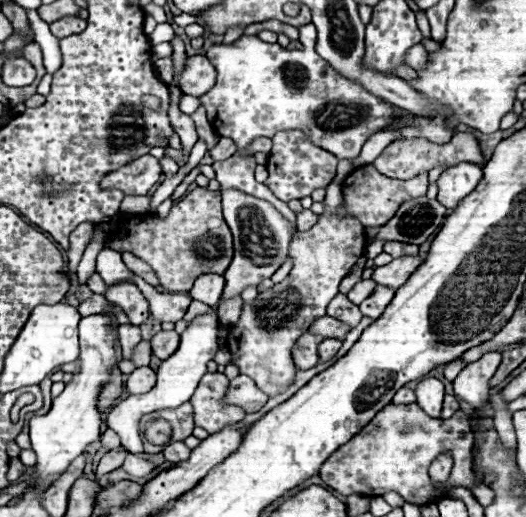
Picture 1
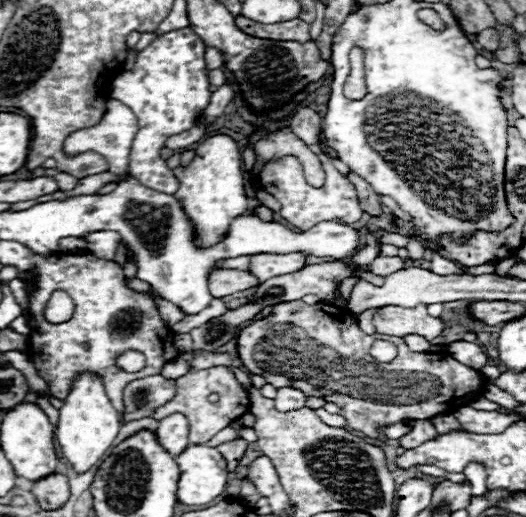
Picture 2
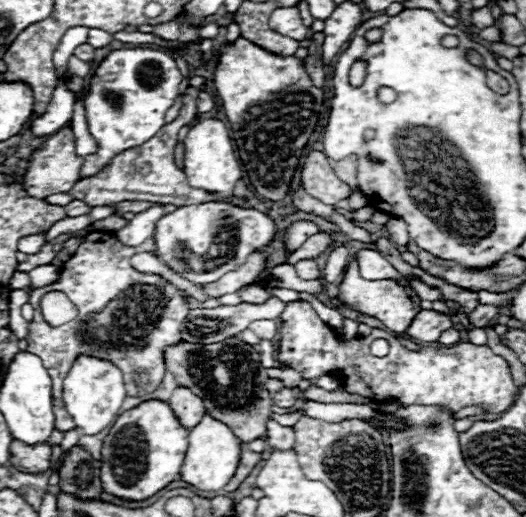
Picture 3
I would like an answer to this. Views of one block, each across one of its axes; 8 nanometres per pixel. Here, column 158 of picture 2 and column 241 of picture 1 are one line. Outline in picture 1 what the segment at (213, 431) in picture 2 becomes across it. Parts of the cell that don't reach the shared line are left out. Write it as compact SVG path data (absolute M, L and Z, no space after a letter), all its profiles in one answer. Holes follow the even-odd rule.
M208 372L200 380L194 396L190 398L190 404L194 408L194 422L196 426L204 428L208 434L222 430L228 424L240 422L246 416L242 408L234 408L222 402L222 398L226 396L228 384L230 380L224 374Z

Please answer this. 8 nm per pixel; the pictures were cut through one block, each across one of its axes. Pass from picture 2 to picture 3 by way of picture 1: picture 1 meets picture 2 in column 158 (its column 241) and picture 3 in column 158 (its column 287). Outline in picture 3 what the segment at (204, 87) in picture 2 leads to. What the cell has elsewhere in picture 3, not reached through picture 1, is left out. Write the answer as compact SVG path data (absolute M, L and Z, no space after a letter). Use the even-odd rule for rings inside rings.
M122 48L110 52L96 68L86 92L86 120L90 134L98 142L98 152L86 156L80 176L96 174L116 152L150 140L166 124L164 116L180 94L180 82L182 74L164 50ZM154 204L148 210L138 212L124 228L110 233L126 246L140 246L142 242L146 242L146 238L154 234L156 218L160 218L162 214L164 214L162 206Z

